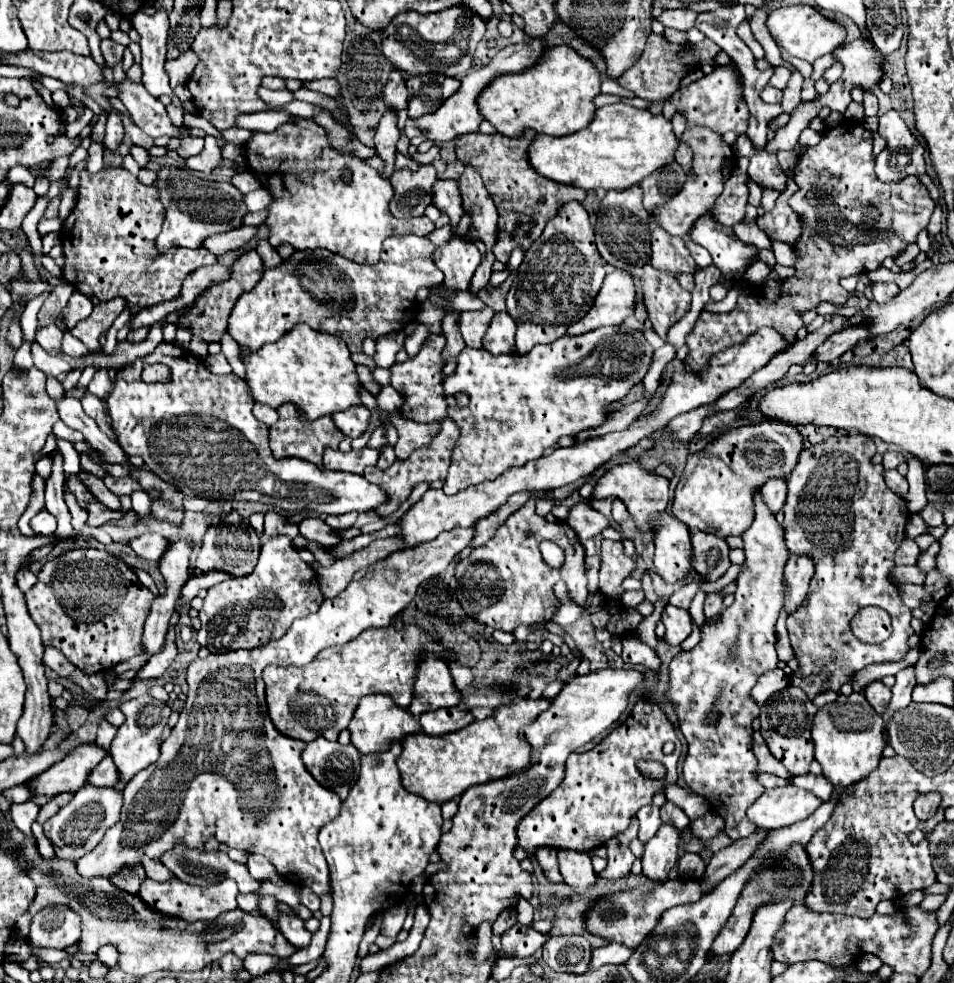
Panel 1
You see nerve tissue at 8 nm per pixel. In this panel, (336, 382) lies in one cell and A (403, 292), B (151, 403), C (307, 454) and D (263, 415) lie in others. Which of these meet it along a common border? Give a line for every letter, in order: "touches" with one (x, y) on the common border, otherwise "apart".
A: touches (311, 328)
B: touches (248, 391)
C: touches (301, 412)
D: touches (265, 405)

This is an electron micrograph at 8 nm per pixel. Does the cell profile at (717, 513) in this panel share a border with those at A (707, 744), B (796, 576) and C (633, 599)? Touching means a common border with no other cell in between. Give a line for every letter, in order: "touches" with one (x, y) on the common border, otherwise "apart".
A: touches (754, 513)
B: apart
C: apart

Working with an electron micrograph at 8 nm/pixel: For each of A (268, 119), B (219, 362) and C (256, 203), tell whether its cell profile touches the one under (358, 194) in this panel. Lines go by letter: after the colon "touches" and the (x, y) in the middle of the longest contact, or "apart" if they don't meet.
A: touches (276, 128)
B: apart
C: touches (268, 195)

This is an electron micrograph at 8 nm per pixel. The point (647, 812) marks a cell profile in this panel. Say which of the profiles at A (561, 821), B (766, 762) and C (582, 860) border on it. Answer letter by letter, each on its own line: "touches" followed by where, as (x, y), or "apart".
A: touches (641, 807)
B: apart
C: apart

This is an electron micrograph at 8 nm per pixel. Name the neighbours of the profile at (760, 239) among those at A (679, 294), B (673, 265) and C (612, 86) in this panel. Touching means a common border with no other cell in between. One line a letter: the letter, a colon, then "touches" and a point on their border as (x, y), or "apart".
A: apart
B: apart
C: apart

